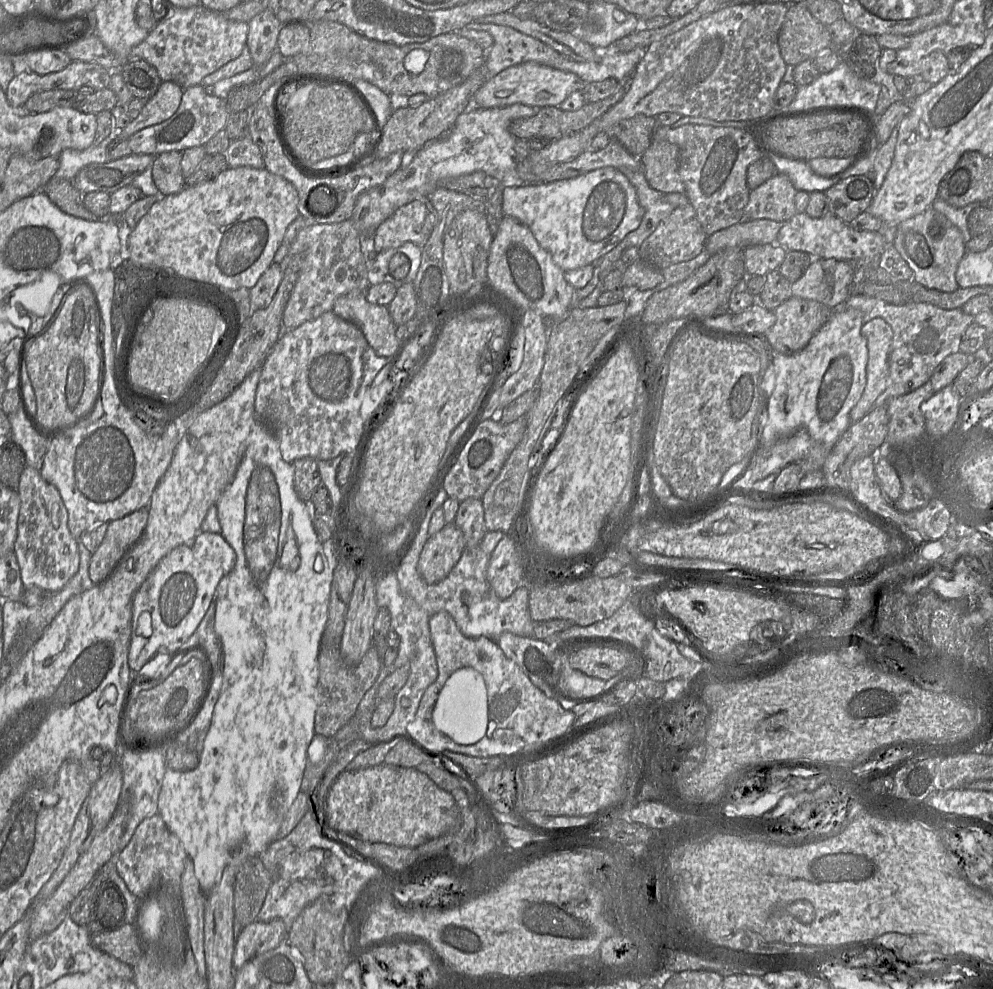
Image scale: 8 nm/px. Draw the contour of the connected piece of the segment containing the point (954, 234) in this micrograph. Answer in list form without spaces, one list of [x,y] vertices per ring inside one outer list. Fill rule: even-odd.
[[[929,207],[896,225],[893,246],[912,269],[915,282],[948,293],[959,288],[955,274],[966,253],[966,243],[960,230],[942,213]]]

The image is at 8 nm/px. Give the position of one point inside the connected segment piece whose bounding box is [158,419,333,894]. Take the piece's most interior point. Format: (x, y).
(271, 609)

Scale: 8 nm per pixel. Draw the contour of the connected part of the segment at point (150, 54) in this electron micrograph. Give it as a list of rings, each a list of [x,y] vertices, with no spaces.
[[[202,4],[191,8],[177,8],[160,21],[144,41],[132,48],[130,59],[147,61],[156,68],[162,82],[172,81],[186,89],[200,85],[205,76],[236,59],[247,43],[248,27],[248,23],[230,20],[223,13],[209,10]]]

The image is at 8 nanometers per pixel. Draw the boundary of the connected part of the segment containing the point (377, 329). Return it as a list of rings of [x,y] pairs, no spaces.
[[[351,292],[336,299],[332,312],[355,324],[379,356],[398,360],[396,325],[388,307],[370,303],[364,292]]]

